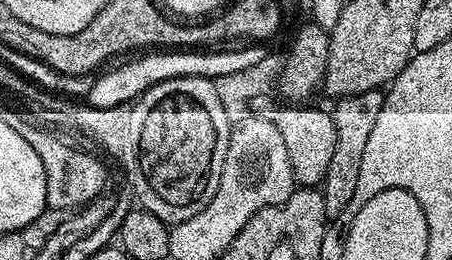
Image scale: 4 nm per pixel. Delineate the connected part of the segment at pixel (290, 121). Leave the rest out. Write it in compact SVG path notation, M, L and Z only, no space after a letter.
M272 95L251 99L249 112L263 120L270 120L275 126L275 130L279 130L279 135L287 146L287 158L291 158L294 181L303 188L317 188L324 182L327 166L331 166L331 158L335 154L335 122L333 117L326 109L324 112L321 108L305 108L309 106L302 106L297 102L278 102L273 99Z

